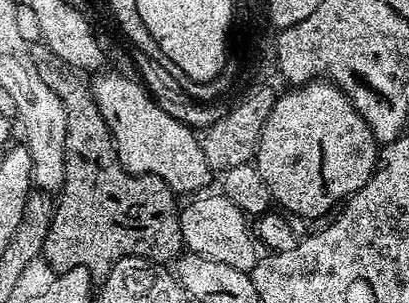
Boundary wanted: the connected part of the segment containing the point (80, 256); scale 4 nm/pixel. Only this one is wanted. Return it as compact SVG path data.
M44 43L30 44L29 50L35 59L35 67L43 83L59 95L69 114L67 127L67 147L65 148L65 183L59 190L59 200L55 205L53 221L46 237L44 259L57 275L71 271L80 265L112 266L121 257L147 257L158 263L169 263L182 252L181 244L181 209L169 184L158 177L147 177L127 172L117 158L117 144L99 107L93 98L90 82L84 81L82 74L72 69L59 55L55 55Z

